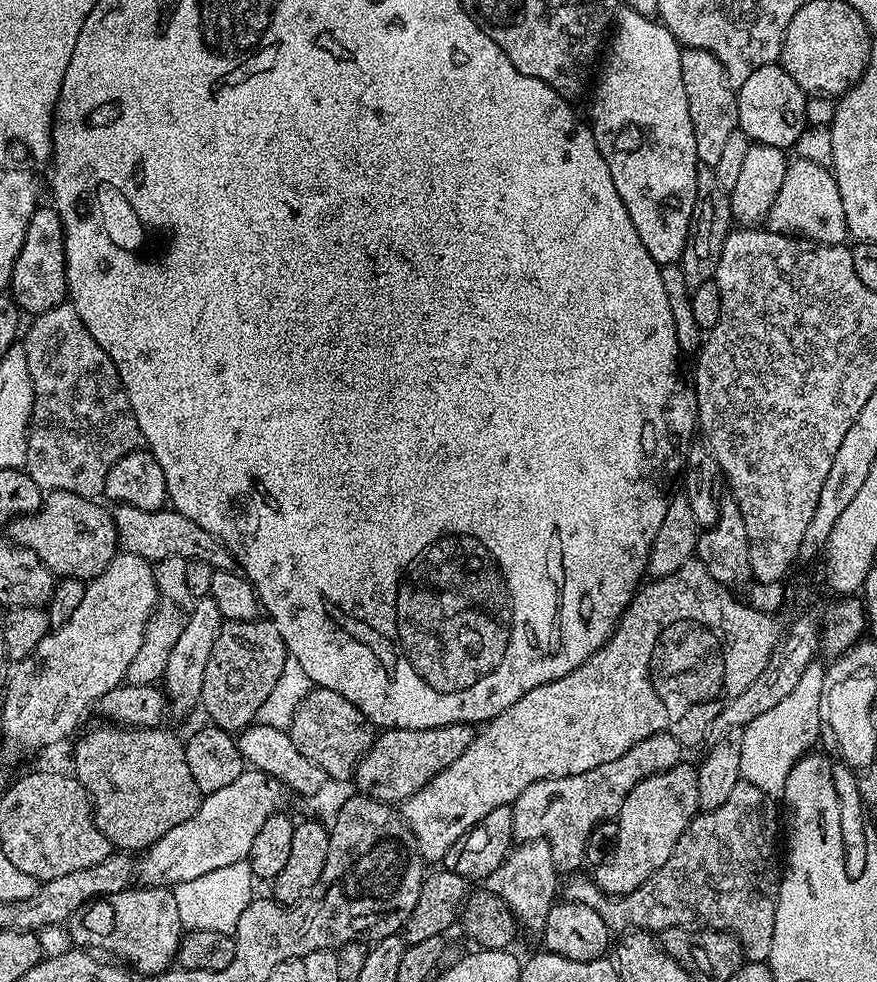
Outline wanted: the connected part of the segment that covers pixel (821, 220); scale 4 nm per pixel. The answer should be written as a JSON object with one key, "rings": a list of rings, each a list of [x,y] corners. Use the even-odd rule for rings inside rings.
{"rings":[[[801,158],[793,159],[769,208],[766,224],[773,232],[815,240],[818,244],[844,244],[849,239],[846,210],[842,210],[842,194],[838,194],[838,182],[831,167]]]}

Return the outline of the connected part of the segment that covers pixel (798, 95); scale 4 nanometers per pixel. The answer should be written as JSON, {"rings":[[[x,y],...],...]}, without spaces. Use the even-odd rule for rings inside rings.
{"rings":[[[779,63],[762,66],[754,70],[746,82],[738,85],[736,105],[740,119],[739,131],[747,134],[749,141],[783,150],[791,149],[806,127],[803,120],[804,111],[808,108],[807,99],[809,97],[804,89],[794,82],[794,78],[790,78],[790,74],[786,74]]]}

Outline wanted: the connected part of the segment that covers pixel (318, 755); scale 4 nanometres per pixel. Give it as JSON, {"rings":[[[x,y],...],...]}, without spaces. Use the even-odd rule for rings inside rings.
{"rings":[[[317,687],[305,694],[286,731],[294,746],[311,762],[317,763],[332,782],[353,779],[356,765],[374,739],[374,725],[364,717],[362,710],[358,710],[358,706],[342,698],[342,694],[334,694],[334,690]]]}

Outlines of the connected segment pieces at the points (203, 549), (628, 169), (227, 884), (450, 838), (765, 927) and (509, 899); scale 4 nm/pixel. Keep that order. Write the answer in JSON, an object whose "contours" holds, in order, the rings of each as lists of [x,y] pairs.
{"contours":[[[[121,504],[112,512],[112,521],[116,523],[116,538],[119,547],[125,552],[138,554],[149,562],[164,560],[167,556],[181,556],[181,561],[201,560],[217,570],[232,570],[237,567],[235,556],[225,544],[210,530],[202,530],[198,522],[186,518],[175,510],[138,510],[129,504]]],[[[621,7],[614,16],[614,27],[591,93],[592,109],[587,116],[594,142],[602,158],[606,158],[606,166],[610,166],[610,178],[614,178],[618,198],[622,198],[626,214],[630,214],[630,222],[634,222],[638,238],[642,238],[642,246],[650,250],[650,258],[654,258],[661,266],[679,261],[687,244],[691,220],[690,168],[688,172],[688,164],[684,161],[686,105],[682,86],[681,51],[680,41],[670,34],[670,30],[659,19]]],[[[239,860],[230,866],[211,870],[200,878],[177,884],[174,891],[181,925],[188,930],[218,930],[231,933],[238,918],[242,918],[242,910],[246,910],[246,906],[254,899],[252,884],[254,885],[254,877],[252,865],[248,860]]],[[[695,558],[678,566],[678,570],[674,570],[674,574],[666,574],[648,583],[645,583],[633,596],[628,604],[628,609],[620,617],[619,624],[616,625],[616,631],[604,643],[603,648],[596,651],[582,666],[578,666],[578,670],[574,670],[554,682],[546,682],[542,686],[530,690],[522,698],[518,698],[518,702],[514,702],[514,706],[502,710],[502,714],[487,721],[473,735],[470,746],[466,746],[466,750],[461,756],[456,758],[454,762],[450,762],[450,766],[446,766],[446,770],[438,773],[429,784],[422,786],[422,790],[418,790],[410,798],[402,801],[398,811],[408,826],[411,839],[414,841],[415,851],[421,860],[425,862],[443,861],[450,846],[454,846],[454,842],[458,842],[458,838],[462,834],[466,834],[474,825],[482,822],[482,818],[486,818],[486,814],[490,814],[490,810],[507,808],[515,804],[518,794],[522,794],[522,790],[526,790],[526,786],[530,786],[534,782],[552,780],[555,776],[573,776],[574,774],[582,774],[586,770],[594,770],[594,766],[602,766],[602,762],[614,762],[614,758],[622,758],[622,754],[626,754],[626,750],[630,750],[630,746],[638,746],[638,742],[659,732],[669,732],[681,746],[705,743],[708,729],[712,727],[714,718],[718,718],[722,709],[734,698],[738,698],[738,694],[742,694],[742,690],[746,690],[746,686],[754,683],[758,674],[762,674],[762,670],[766,670],[777,644],[782,639],[780,624],[776,621],[775,615],[760,612],[757,608],[744,602],[739,604],[728,593],[731,591],[725,585],[719,584],[710,574],[710,570],[706,570],[706,566],[702,566],[702,562]]],[[[740,779],[734,786],[730,798],[718,810],[701,811],[689,820],[670,862],[662,870],[654,873],[638,890],[625,896],[610,897],[596,885],[595,879],[588,880],[581,874],[571,877],[568,885],[563,885],[564,892],[573,904],[590,906],[598,910],[602,922],[613,933],[624,934],[629,930],[639,930],[659,934],[667,928],[694,928],[714,932],[730,932],[736,941],[744,947],[744,955],[753,964],[762,964],[770,958],[770,946],[774,946],[774,922],[776,921],[776,899],[780,893],[782,875],[782,856],[776,853],[776,839],[781,839],[782,828],[776,821],[776,804],[773,797],[767,796],[758,786]]],[[[526,840],[517,843],[504,860],[498,873],[500,888],[498,894],[502,902],[511,910],[512,917],[521,929],[528,932],[543,933],[546,914],[550,914],[553,904],[558,900],[558,873],[550,846],[544,840]]]]}

